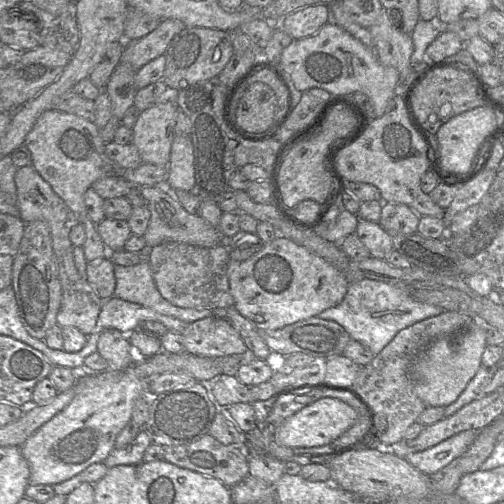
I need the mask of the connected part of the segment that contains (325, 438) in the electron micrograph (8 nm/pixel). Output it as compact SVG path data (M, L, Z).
M321 398L286 418L274 433L274 441L291 448L324 446L336 440L357 420L356 410L337 398Z

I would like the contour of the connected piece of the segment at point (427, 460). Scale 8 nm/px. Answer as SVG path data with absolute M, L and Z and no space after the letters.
M481 430L460 432L424 451L408 456L407 461L420 472L431 476L463 456L472 446Z

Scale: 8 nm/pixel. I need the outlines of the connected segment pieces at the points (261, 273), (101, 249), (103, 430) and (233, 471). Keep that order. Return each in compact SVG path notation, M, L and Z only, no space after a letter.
M278 236L275 240L264 243L259 252L245 261L230 260L227 275L235 309L258 330L279 330L317 317L323 311L338 306L350 286L347 277L337 268L285 236Z
M54 109L40 114L24 141L31 153L31 165L65 202L69 210L78 216L78 222L84 226L85 241L82 249L88 263L108 257L109 252L97 232L96 224L86 214L84 194L98 179L109 176L123 177L125 173L125 169L117 166L106 156L105 144L93 122Z
M123 374L123 379L115 384L76 395L66 408L20 447L30 468L29 485L54 486L80 474L92 464L103 463L114 449L117 436L131 421L134 402L146 395L147 381L127 374Z
M209 433L188 444L164 448L164 461L180 468L213 477L231 488L249 475L249 442L244 434L241 445L224 445Z

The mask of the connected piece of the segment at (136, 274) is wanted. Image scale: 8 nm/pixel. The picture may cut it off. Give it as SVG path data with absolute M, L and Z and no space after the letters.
M142 259L133 266L114 265L114 276L114 297L150 308L185 323L193 323L215 315L215 311L181 308L164 299L156 288L147 259Z

